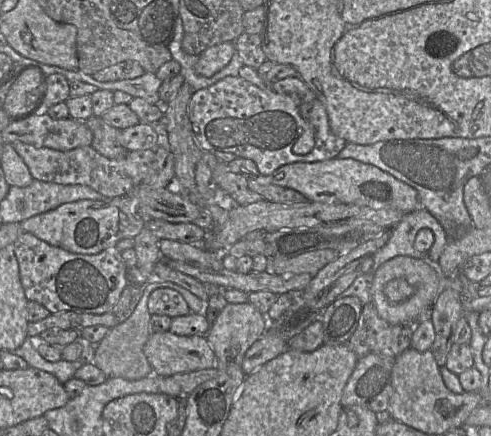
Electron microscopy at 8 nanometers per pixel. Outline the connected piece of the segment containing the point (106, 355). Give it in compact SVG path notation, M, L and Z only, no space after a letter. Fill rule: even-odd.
M150 279L143 287L143 294L132 315L123 323L111 328L106 336L95 346L93 364L102 370L108 378L119 377L127 380L139 380L153 374L153 369L149 364L145 354L144 345L152 333L150 327L151 314L148 310L148 298L156 289L172 289L178 292L187 302L192 313L205 315L207 303L192 294L190 291L171 282L158 282Z

